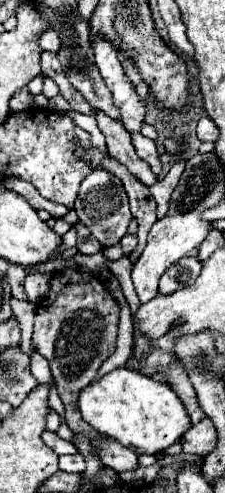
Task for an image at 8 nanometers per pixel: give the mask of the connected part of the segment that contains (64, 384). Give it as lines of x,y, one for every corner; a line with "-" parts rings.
66,267
62,273
56,273
50,279
48,295
36,307
32,345
50,363
54,383
64,403
64,419
68,427
76,435
88,437
92,445
98,445
102,439
108,437
90,429
90,425
80,417
76,399
78,391
96,377
100,365
116,351
118,315
120,307
106,285
92,273
80,271
78,267

